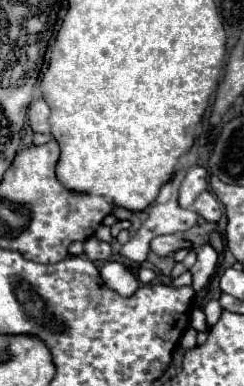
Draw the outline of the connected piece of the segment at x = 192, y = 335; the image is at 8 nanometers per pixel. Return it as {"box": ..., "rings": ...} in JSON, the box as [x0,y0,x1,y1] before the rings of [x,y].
{"box":[180,327,198,351],"rings":[[[188,327],[188,329],[184,331],[184,335],[182,335],[180,340],[181,348],[187,351],[188,349],[196,347],[197,346],[196,335],[198,335],[198,331],[196,331],[196,329],[192,329],[192,327]]]}

